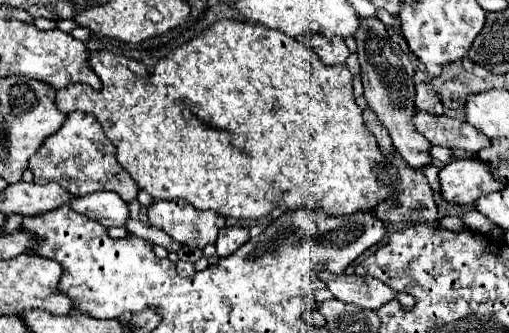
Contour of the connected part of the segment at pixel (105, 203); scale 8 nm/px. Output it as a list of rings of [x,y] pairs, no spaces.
[[[92,192],[88,196],[78,196],[70,206],[76,212],[100,222],[104,228],[126,226],[126,220],[130,218],[128,204],[114,192]]]

